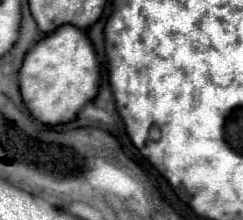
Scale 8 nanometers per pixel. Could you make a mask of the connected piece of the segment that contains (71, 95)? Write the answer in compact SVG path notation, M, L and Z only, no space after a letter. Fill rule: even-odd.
M62 25L54 33L42 37L24 57L20 69L20 93L24 105L44 125L62 125L76 117L76 113L98 93L98 61L88 35L74 27Z

